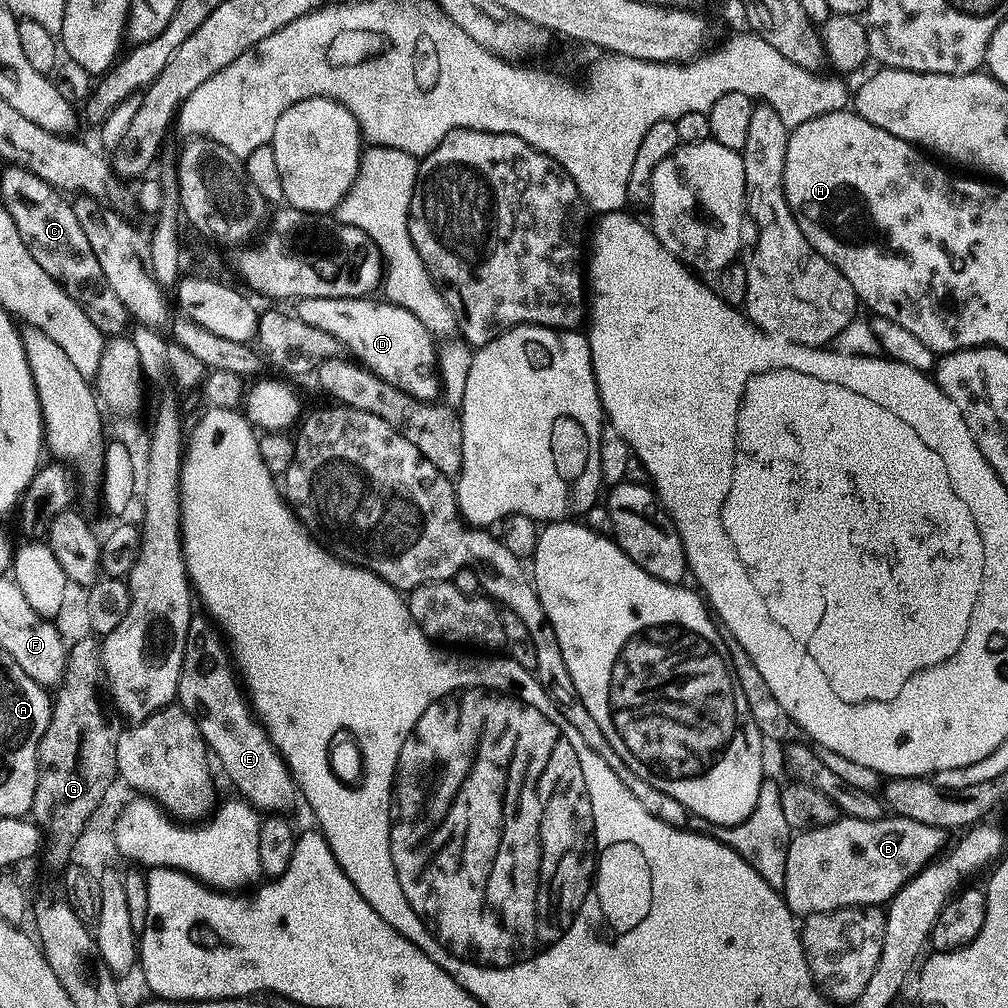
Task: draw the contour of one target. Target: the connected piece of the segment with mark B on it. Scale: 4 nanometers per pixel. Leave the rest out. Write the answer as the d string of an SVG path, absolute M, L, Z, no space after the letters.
M895 814L878 822L862 822L851 818L835 820L830 826L793 835L790 854L786 858L786 886L782 895L788 902L788 909L797 918L821 916L843 908L887 906L923 868L945 851L946 834L934 826L922 826L910 818Z

